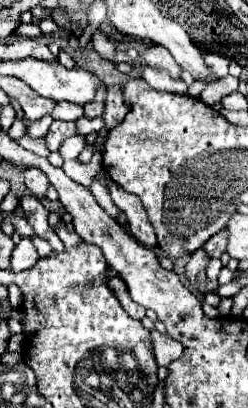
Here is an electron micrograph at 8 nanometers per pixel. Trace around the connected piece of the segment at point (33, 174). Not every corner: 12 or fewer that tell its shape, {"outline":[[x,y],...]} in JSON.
{"outline":[[41,169],[25,171],[27,189],[43,199],[49,179]]}

